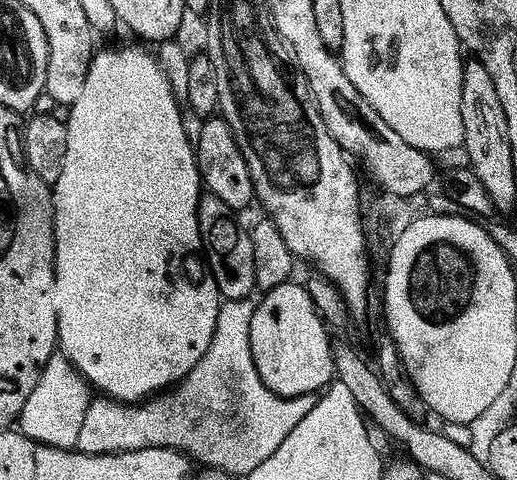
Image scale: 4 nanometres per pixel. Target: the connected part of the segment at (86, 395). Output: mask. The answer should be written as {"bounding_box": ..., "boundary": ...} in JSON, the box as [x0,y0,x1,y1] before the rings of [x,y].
{"bounding_box":[18,356,93,451],"boundary":[[[54,356],[47,361],[37,388],[33,388],[33,396],[29,396],[25,408],[19,413],[18,433],[46,446],[74,451],[92,401],[93,390],[87,379],[68,358]]]}

